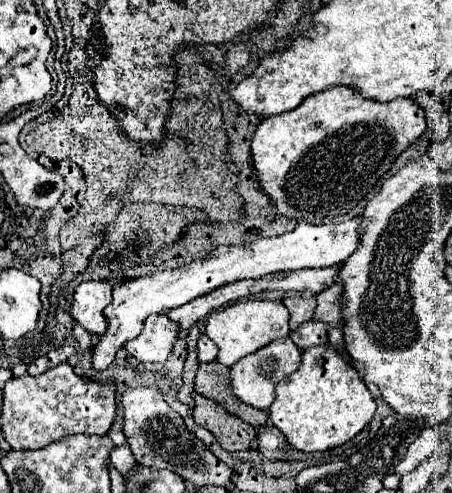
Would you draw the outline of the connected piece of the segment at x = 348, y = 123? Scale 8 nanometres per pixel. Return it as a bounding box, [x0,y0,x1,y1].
[251,87,425,223]

